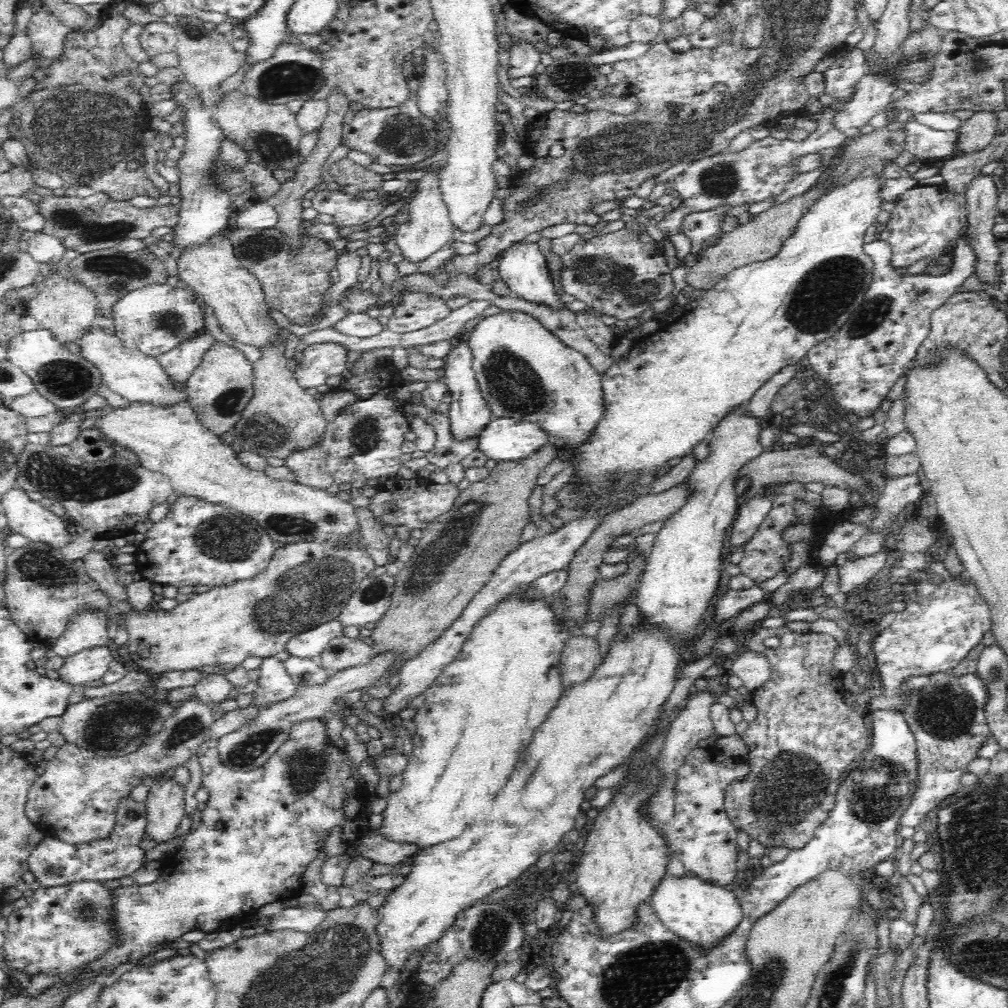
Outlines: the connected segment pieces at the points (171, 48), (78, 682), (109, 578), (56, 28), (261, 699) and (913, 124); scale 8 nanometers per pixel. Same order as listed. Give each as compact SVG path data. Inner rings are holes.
M166 21L147 24L138 38L150 58L159 54L175 52L178 40L174 26Z
M110 646L86 648L65 660L64 666L57 671L59 679L80 689L102 678L113 659Z
M96 548L88 551L83 557L84 570L92 580L99 583L100 588L112 598L127 602L126 586L119 584L114 575L113 567L102 551L96 552Z
M36 10L25 28L30 39L31 58L58 60L64 54L64 40L72 30L60 24L47 10Z
M276 656L262 658L262 664L259 666L260 687L254 692L252 704L258 708L266 708L276 702L289 700L296 692L298 687L290 679L282 660Z
M914 119L908 120L904 129L906 130L905 150L916 157L916 160L920 158L933 161L946 160L959 150L956 131L934 131Z

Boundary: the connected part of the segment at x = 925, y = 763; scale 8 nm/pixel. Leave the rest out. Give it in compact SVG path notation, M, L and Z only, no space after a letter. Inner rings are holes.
M946 671L910 676L894 692L904 696L899 712L914 735L918 752L917 789L899 826L918 828L930 810L965 788L960 778L968 772L970 762L981 757L982 746L994 737L986 720L991 691L978 671L964 676Z

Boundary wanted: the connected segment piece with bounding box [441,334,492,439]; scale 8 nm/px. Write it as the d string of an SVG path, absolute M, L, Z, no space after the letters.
M464 334L452 341L450 352L444 358L444 367L441 370L441 373L447 378L447 385L451 394L451 403L447 415L456 439L478 436L482 432L482 428L492 420L491 412L483 402L483 396L479 394L478 381L475 379L471 360L472 351L467 336Z

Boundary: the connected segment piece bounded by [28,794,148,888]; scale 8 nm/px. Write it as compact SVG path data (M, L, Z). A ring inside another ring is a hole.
M129 794L123 796L116 805L115 825L105 837L98 837L97 839L84 841L80 844L70 844L68 841L60 841L54 836L51 837L45 834L29 856L28 870L34 874L35 880L39 882L40 887L44 888L82 882L82 880L103 883L107 880L131 876L134 871L142 868L146 862L146 858L144 857L146 850L140 848L140 842L145 839L146 826L148 826L148 815L146 814L144 802L134 800ZM130 810L136 814L136 816L131 819L126 815Z

